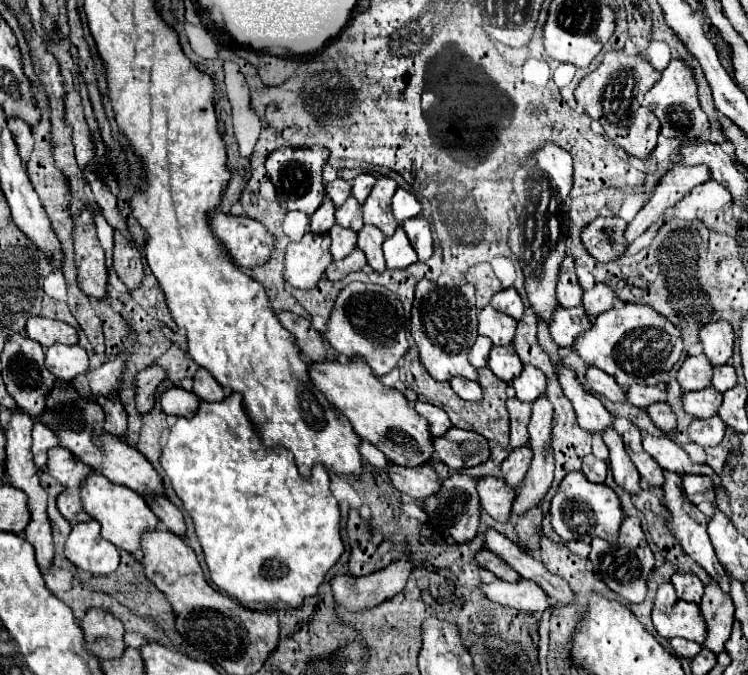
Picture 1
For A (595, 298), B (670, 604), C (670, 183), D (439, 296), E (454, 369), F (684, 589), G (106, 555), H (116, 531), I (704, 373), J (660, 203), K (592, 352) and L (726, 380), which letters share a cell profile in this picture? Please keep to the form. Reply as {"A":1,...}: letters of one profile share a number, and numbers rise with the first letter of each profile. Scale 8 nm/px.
{"A":1,"B":2,"C":3,"D":4,"E":4,"F":5,"G":6,"H":7,"I":8,"J":3,"K":9,"L":10}

